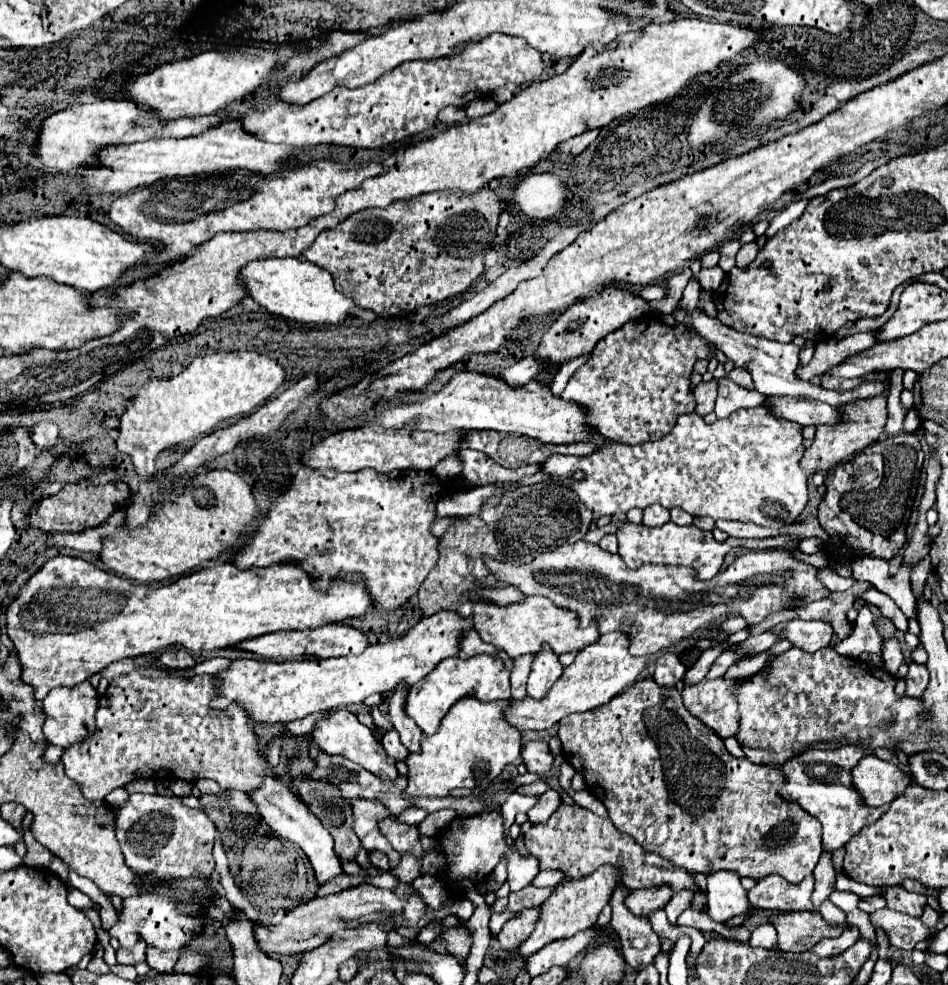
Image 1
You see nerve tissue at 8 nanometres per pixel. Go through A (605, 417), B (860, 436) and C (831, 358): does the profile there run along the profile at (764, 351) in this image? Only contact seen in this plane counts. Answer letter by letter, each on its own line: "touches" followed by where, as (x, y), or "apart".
A: touches (693, 331)
B: touches (862, 399)
C: touches (796, 376)

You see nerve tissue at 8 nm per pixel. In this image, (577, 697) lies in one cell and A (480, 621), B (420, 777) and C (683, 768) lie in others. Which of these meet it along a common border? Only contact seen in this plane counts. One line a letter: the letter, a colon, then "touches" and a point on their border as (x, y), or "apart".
A: touches (591, 644)
B: touches (506, 720)
C: touches (597, 706)

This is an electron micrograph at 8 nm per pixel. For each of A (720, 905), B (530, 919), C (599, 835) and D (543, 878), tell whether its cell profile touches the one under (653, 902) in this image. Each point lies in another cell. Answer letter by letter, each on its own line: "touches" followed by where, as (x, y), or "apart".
A: apart
B: apart
C: touches (656, 886)
D: apart

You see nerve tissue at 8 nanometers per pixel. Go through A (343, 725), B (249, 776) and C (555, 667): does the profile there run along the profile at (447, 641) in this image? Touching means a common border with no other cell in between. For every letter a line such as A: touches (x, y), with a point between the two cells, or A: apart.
A: touches (336, 708)
B: touches (228, 705)
C: apart

